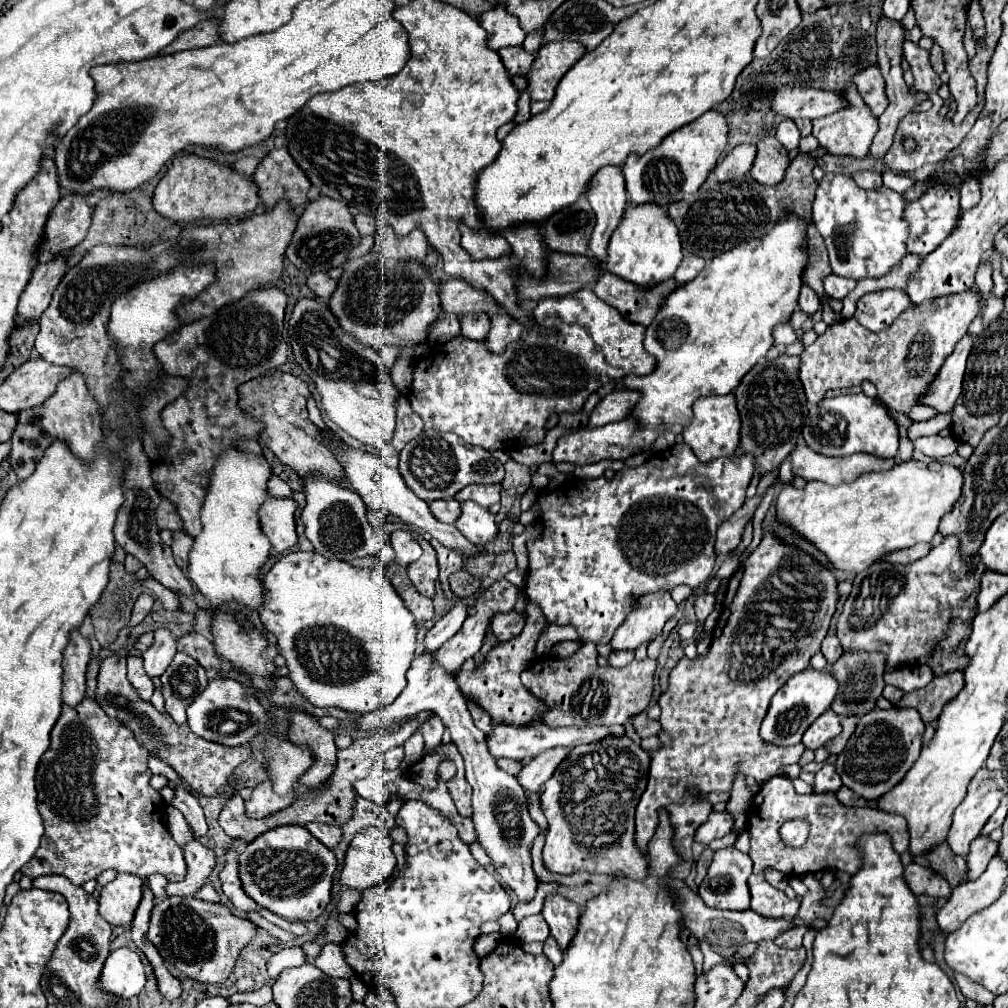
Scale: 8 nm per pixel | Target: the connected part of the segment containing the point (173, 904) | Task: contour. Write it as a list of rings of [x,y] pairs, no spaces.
[[[167,896],[161,902],[155,902],[147,932],[147,940],[157,946],[165,962],[173,964],[185,976],[209,984],[221,984],[227,980],[241,948],[253,936],[255,924],[233,916],[221,902],[181,896]]]

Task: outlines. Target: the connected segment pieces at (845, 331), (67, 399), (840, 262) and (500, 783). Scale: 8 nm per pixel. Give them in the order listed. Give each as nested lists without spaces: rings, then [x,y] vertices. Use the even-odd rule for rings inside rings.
[[[971,286],[961,294],[925,300],[919,306],[905,310],[897,320],[881,330],[869,332],[855,320],[839,320],[829,326],[811,346],[803,346],[799,354],[799,380],[807,394],[809,416],[819,414],[819,400],[827,390],[861,386],[865,380],[877,386],[881,402],[901,414],[907,414],[915,404],[915,396],[929,386],[937,368],[953,352],[955,344],[965,336],[969,324],[979,314],[979,294]]]
[[[73,370],[69,378],[65,378],[53,396],[49,396],[41,406],[23,410],[17,414],[17,428],[11,438],[11,468],[15,470],[19,480],[25,480],[33,474],[37,462],[43,458],[45,448],[53,444],[55,440],[61,440],[69,446],[69,450],[81,460],[89,462],[95,460],[97,446],[101,442],[101,426],[99,426],[99,414],[97,414],[97,402],[91,398],[83,374],[79,370]]]
[[[825,174],[813,202],[813,224],[825,240],[833,272],[861,280],[867,276],[883,276],[899,264],[899,260],[907,256],[905,236],[909,236],[903,210],[903,196],[889,188],[863,190],[851,176]]]
[[[419,654],[419,656],[415,656],[407,676],[409,676],[409,684],[407,684],[405,692],[401,692],[401,696],[393,704],[389,704],[389,708],[379,708],[377,712],[363,714],[353,724],[341,722],[341,728],[365,734],[365,732],[373,732],[375,728],[381,728],[381,726],[397,724],[399,720],[405,720],[407,716],[415,716],[419,712],[435,712],[443,720],[443,724],[449,728],[451,738],[465,760],[467,782],[473,788],[473,824],[475,824],[479,844],[491,856],[493,866],[495,866],[499,878],[503,880],[505,888],[511,894],[515,894],[519,900],[531,900],[537,890],[537,878],[531,868],[529,846],[531,846],[533,838],[537,836],[537,824],[529,816],[523,788],[519,786],[515,776],[497,768],[493,756],[489,754],[485,734],[473,724],[473,718],[467,710],[467,702],[465,702],[465,696],[463,696],[457,680],[455,680],[455,674],[443,670],[441,664],[437,664],[433,660],[433,654]],[[501,804],[511,804],[515,814],[499,812]]]

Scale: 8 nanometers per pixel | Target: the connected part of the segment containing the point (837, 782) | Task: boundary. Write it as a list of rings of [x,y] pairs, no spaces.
[[[825,764],[825,766],[815,774],[813,794],[825,794],[825,792],[837,794],[841,786],[843,786],[843,784],[841,784],[841,778],[837,776],[837,770],[833,768],[833,764]]]

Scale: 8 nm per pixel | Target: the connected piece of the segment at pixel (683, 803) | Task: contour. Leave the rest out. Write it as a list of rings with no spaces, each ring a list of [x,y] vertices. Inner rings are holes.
[[[767,532],[761,544],[747,556],[747,560],[735,570],[729,578],[727,594],[723,600],[723,610],[713,628],[711,648],[705,656],[697,660],[681,658],[679,664],[671,670],[669,688],[659,698],[661,706],[661,734],[659,734],[659,750],[651,752],[651,768],[647,790],[643,792],[637,814],[635,814],[635,844],[641,854],[647,852],[647,844],[653,838],[659,826],[659,810],[669,814],[673,826],[673,848],[681,856],[681,864],[669,870],[669,876],[685,880],[693,866],[693,836],[695,830],[707,820],[711,812],[711,804],[703,798],[709,792],[729,792],[733,786],[735,772],[739,770],[745,776],[753,776],[757,782],[765,782],[779,774],[781,766],[789,766],[799,762],[805,746],[797,744],[793,748],[773,748],[765,744],[759,736],[761,720],[767,714],[773,694],[797,672],[809,666],[809,660],[815,652],[819,652],[821,640],[827,636],[831,618],[835,614],[835,606],[839,600],[837,578],[835,574],[817,562],[807,552],[801,552],[785,542],[781,542],[775,534]]]

